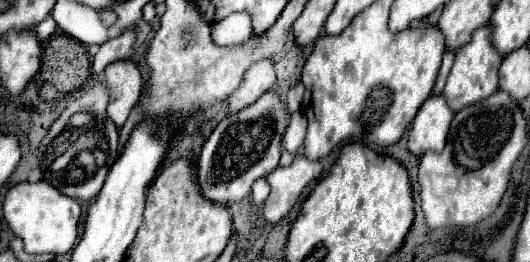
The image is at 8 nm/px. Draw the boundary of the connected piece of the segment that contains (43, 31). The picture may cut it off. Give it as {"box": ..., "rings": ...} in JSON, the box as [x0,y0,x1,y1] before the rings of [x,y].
{"box":[36,16,56,40],"rings":[[[48,16],[44,22],[40,22],[40,24],[36,26],[36,34],[38,34],[38,38],[40,38],[40,40],[50,38],[54,30],[56,30],[56,22],[54,22],[54,18],[52,18],[52,16]]]}

